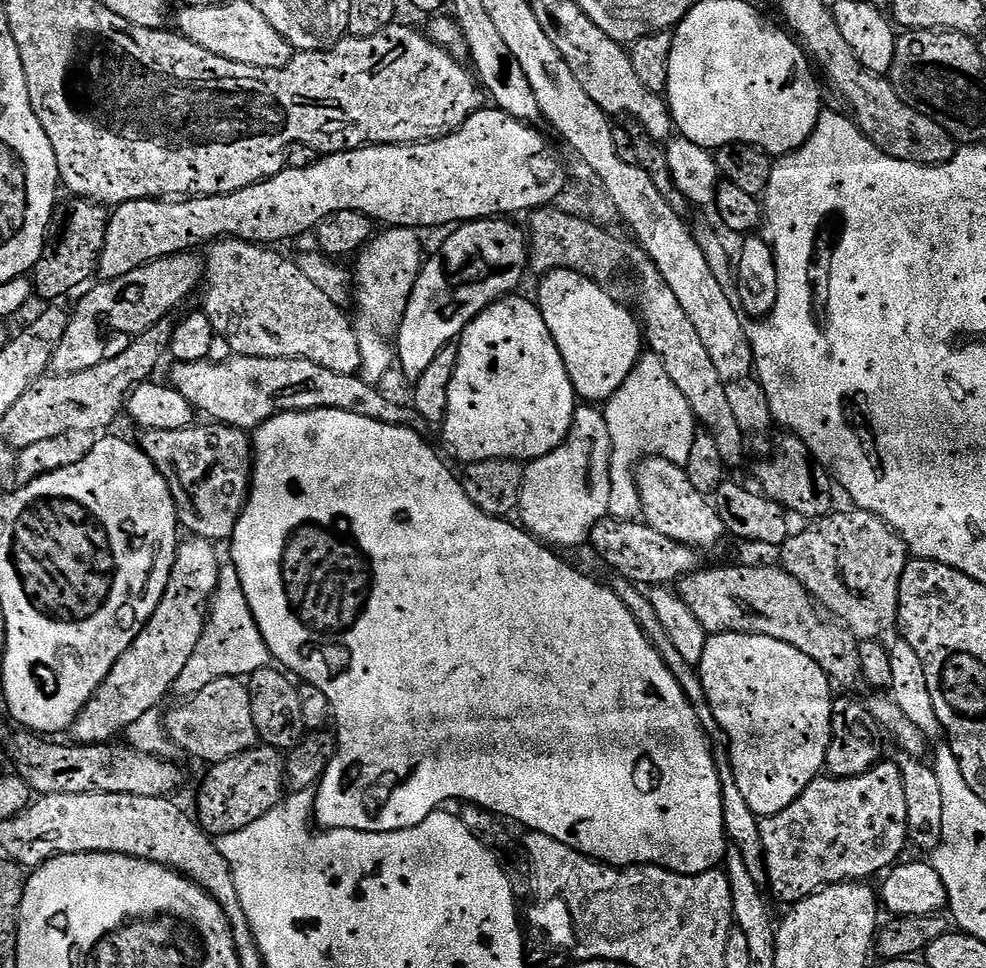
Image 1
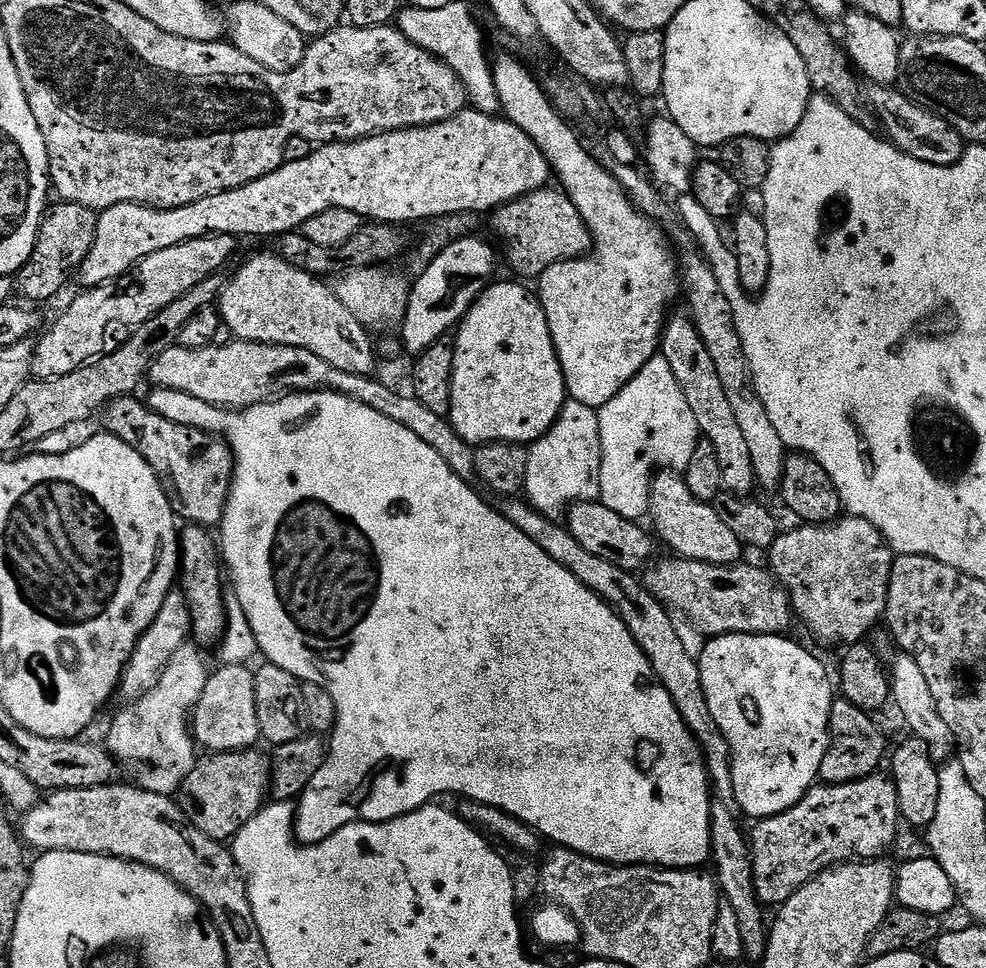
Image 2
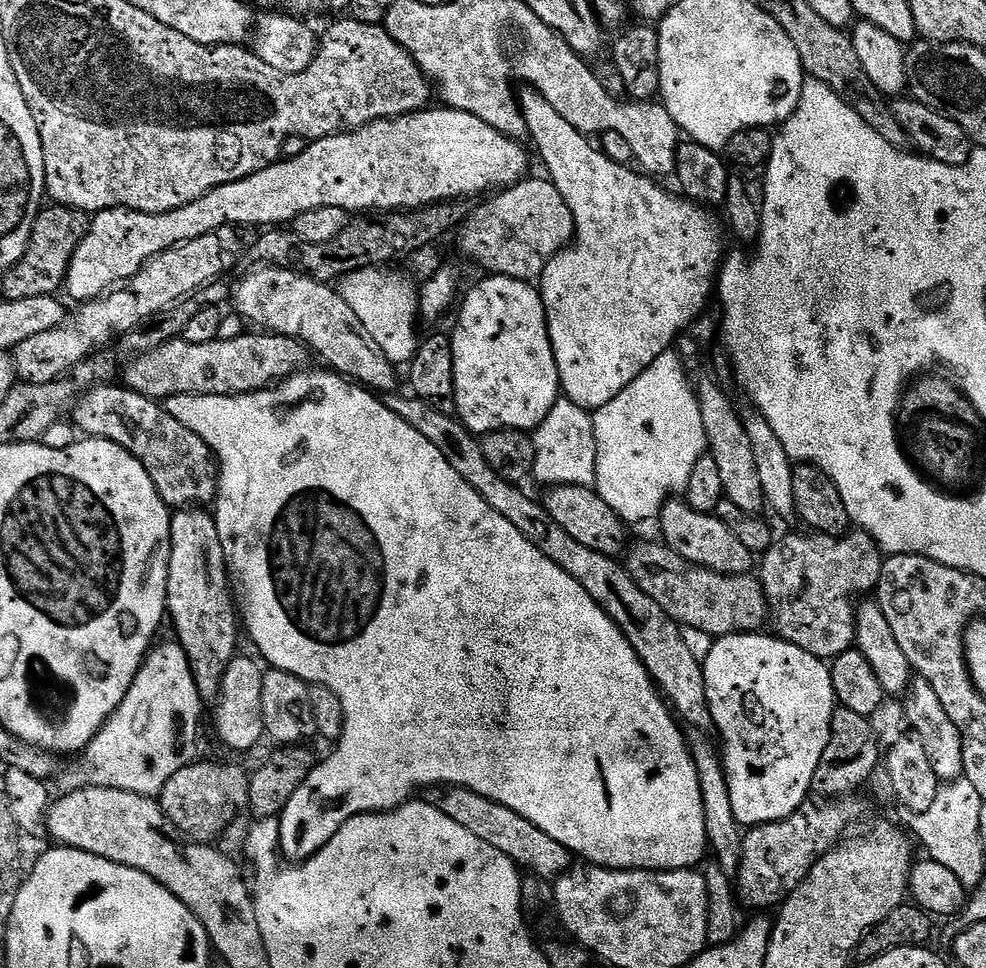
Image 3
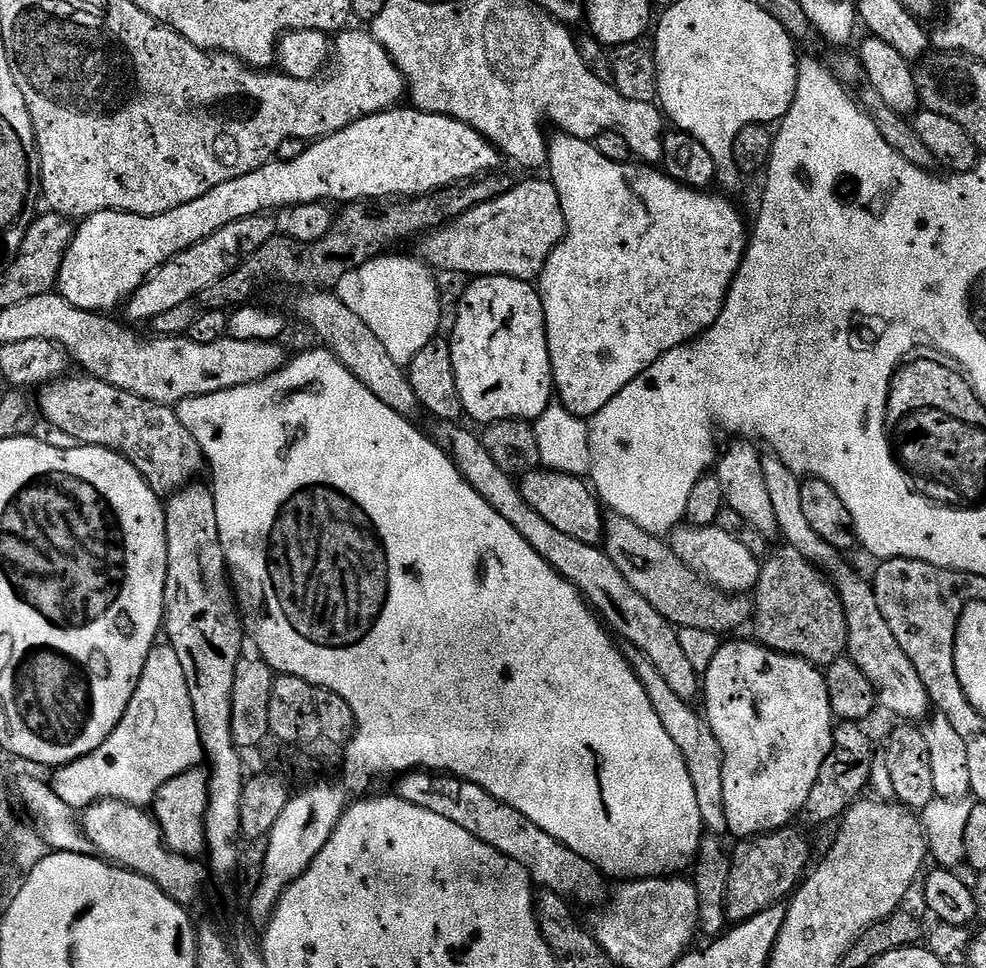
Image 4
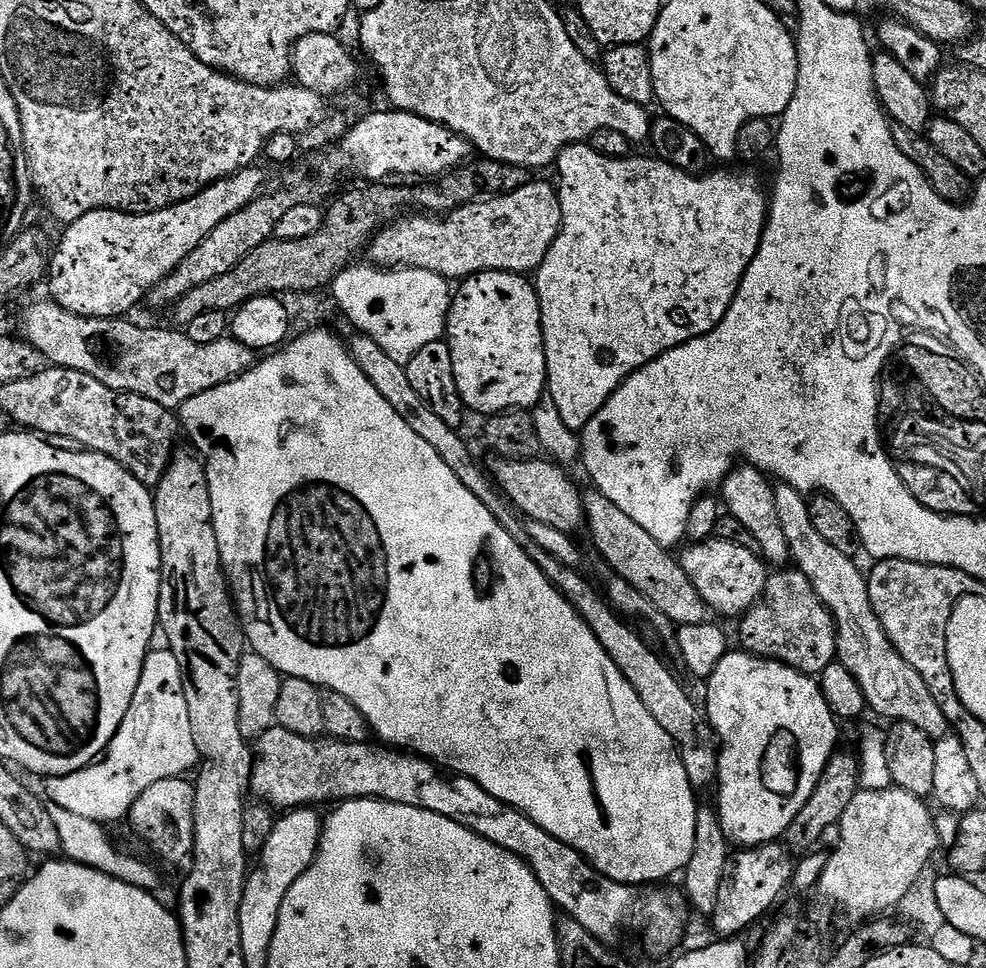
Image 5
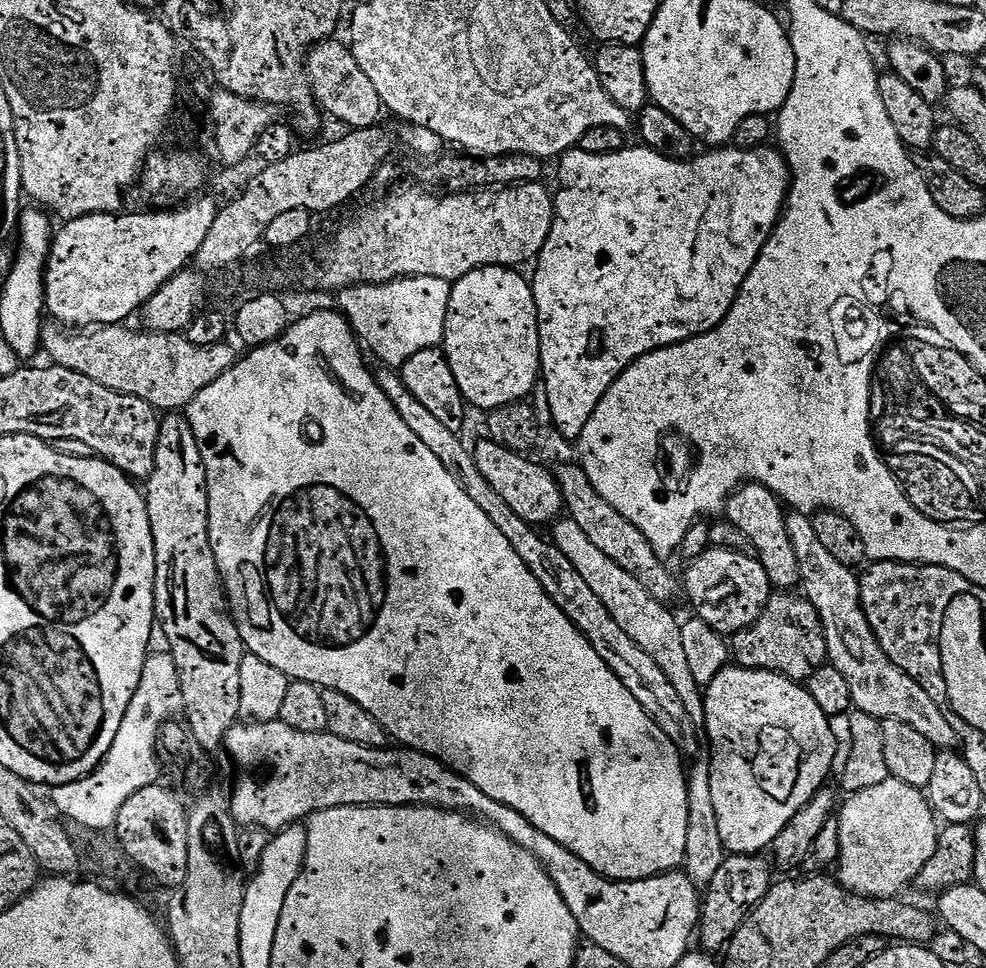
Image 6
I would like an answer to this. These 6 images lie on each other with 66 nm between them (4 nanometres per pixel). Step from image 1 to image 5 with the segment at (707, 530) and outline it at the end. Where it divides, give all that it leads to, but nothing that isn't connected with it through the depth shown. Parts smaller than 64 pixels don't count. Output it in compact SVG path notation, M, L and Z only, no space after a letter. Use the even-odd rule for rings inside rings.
M711 539L700 544L689 543L678 559L682 570L694 582L698 594L713 613L720 616L743 617L764 595L764 587L770 575L770 568L757 553L746 550L746 546L738 546L734 542Z

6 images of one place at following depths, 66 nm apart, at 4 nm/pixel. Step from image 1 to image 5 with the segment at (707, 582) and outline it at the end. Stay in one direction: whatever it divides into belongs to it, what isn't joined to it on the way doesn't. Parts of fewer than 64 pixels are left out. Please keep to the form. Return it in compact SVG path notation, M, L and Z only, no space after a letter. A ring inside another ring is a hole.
M595 490L583 493L584 519L586 532L592 535L592 544L600 551L600 556L612 567L611 571L617 576L626 578L634 590L641 592L651 602L653 609L671 620L673 625L702 624L709 619L710 609L702 594L690 582L686 570L682 570L679 559L671 556L669 549L663 544L654 542L626 510L618 510L606 494Z

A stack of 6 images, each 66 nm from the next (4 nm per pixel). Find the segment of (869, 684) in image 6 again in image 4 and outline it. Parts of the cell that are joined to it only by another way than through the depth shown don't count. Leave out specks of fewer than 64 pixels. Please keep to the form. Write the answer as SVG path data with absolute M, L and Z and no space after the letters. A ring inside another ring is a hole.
M764 454L761 455L760 461L762 478L770 494L770 503L774 506L775 516L778 517L779 535L784 536L783 543L789 548L798 550L802 558L806 558L825 573L840 595L848 631L846 656L870 680L881 709L884 707L886 711L893 712L900 722L927 721L934 708L932 700L928 697L922 678L918 678L918 670L914 670L914 662L906 658L906 650L898 646L898 638L894 638L886 618L882 618L882 610L878 610L878 598L871 583L867 579L863 580L850 565L844 564L845 557L841 552L830 546L830 542L825 542L808 524L802 511L801 477L795 476L777 456Z

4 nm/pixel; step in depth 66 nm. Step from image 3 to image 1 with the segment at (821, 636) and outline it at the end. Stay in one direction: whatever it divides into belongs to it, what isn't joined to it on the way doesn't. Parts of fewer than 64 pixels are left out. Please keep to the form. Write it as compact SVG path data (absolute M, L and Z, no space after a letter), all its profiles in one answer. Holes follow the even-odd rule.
M833 511L819 520L809 523L801 532L793 531L785 544L779 545L779 563L806 590L825 613L833 612L839 623L856 635L857 641L875 640L896 623L896 607L900 604L900 578L910 559L904 539L882 518L869 512Z

